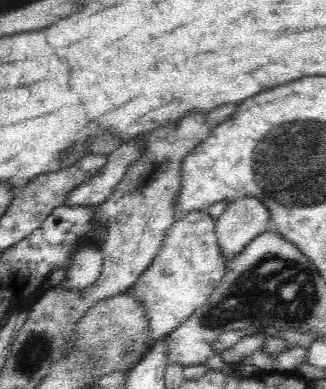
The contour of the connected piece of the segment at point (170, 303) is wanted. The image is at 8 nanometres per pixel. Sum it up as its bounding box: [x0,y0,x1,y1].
[127,210,226,351]

